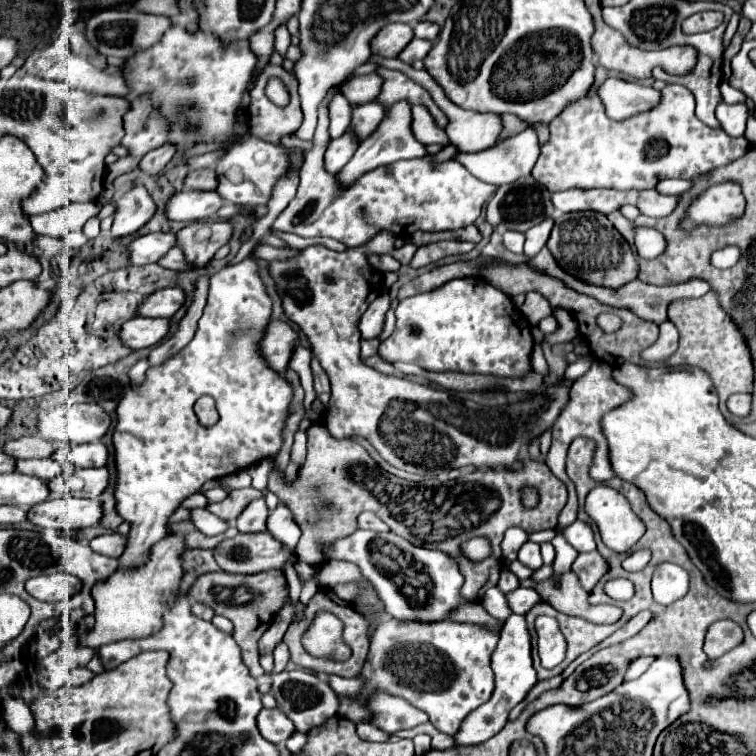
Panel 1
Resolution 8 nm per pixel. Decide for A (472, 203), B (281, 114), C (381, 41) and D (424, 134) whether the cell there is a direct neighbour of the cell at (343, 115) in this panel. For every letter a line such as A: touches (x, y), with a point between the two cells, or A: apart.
A: touches (328, 117)
B: apart
C: apart
D: apart

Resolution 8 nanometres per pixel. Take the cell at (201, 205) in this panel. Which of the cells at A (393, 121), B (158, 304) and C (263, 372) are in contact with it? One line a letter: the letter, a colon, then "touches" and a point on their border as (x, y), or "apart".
A: apart
B: apart
C: apart

